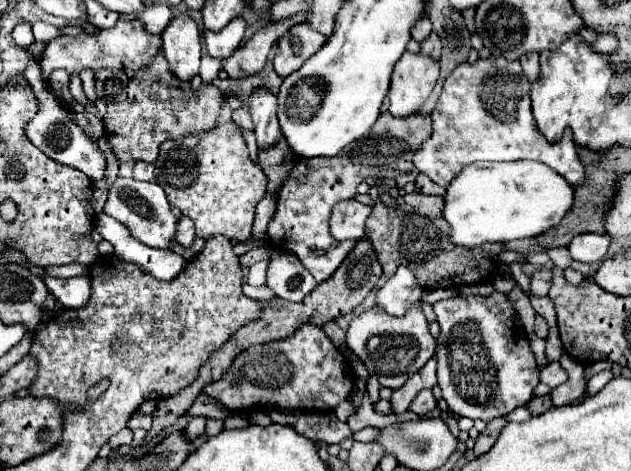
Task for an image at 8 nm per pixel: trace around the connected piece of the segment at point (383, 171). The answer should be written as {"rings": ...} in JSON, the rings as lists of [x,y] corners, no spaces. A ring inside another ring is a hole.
{"rings":[[[382,113],[370,133],[362,139],[358,153],[340,153],[336,157],[314,157],[314,159],[296,159],[290,175],[284,179],[276,193],[276,213],[268,225],[268,241],[274,249],[292,253],[300,263],[312,273],[312,277],[322,283],[334,269],[344,261],[356,241],[336,241],[330,235],[328,221],[332,207],[338,201],[356,197],[356,189],[368,177],[376,179],[404,179],[404,185],[416,181],[418,169],[412,163],[416,149],[430,137],[430,117],[410,115],[410,117],[392,117]]]}

